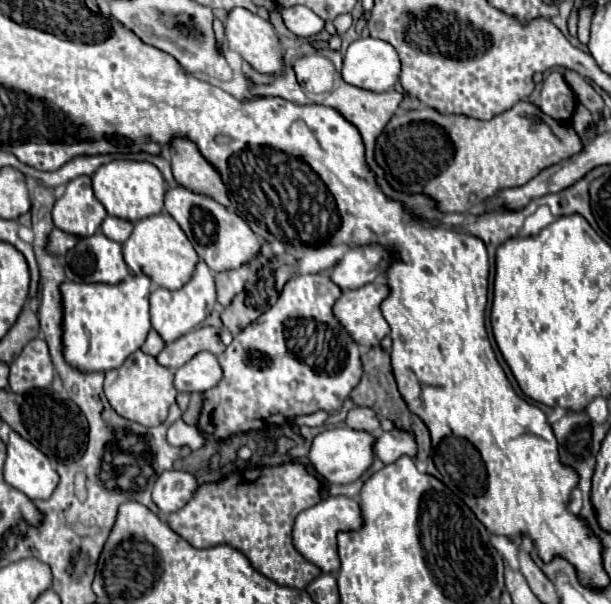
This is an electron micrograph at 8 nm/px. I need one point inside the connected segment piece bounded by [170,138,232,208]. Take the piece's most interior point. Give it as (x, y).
(190, 169)

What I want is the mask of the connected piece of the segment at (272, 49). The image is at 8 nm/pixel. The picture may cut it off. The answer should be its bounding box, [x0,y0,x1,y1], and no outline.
[226,8,284,74]

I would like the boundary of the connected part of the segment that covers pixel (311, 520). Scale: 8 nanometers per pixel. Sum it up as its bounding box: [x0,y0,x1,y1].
[294,496,362,572]

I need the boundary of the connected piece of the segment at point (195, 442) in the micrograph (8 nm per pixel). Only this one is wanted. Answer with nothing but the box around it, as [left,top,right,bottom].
[168,420,206,450]

